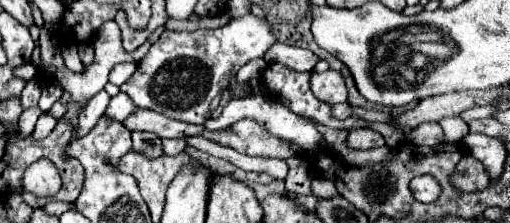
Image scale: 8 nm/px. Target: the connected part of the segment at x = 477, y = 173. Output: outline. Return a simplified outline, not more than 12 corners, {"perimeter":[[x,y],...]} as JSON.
{"perimeter":[[467,153],[450,175],[462,193],[486,189],[484,165]]}

